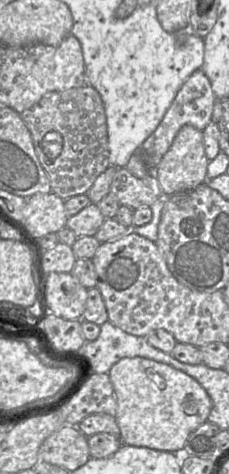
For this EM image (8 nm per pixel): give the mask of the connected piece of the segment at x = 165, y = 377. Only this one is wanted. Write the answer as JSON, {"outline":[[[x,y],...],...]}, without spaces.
{"outline":[[[126,357],[109,371],[117,401],[116,421],[122,444],[185,453],[188,437],[208,421],[212,401],[193,377],[173,366],[144,357]]]}

